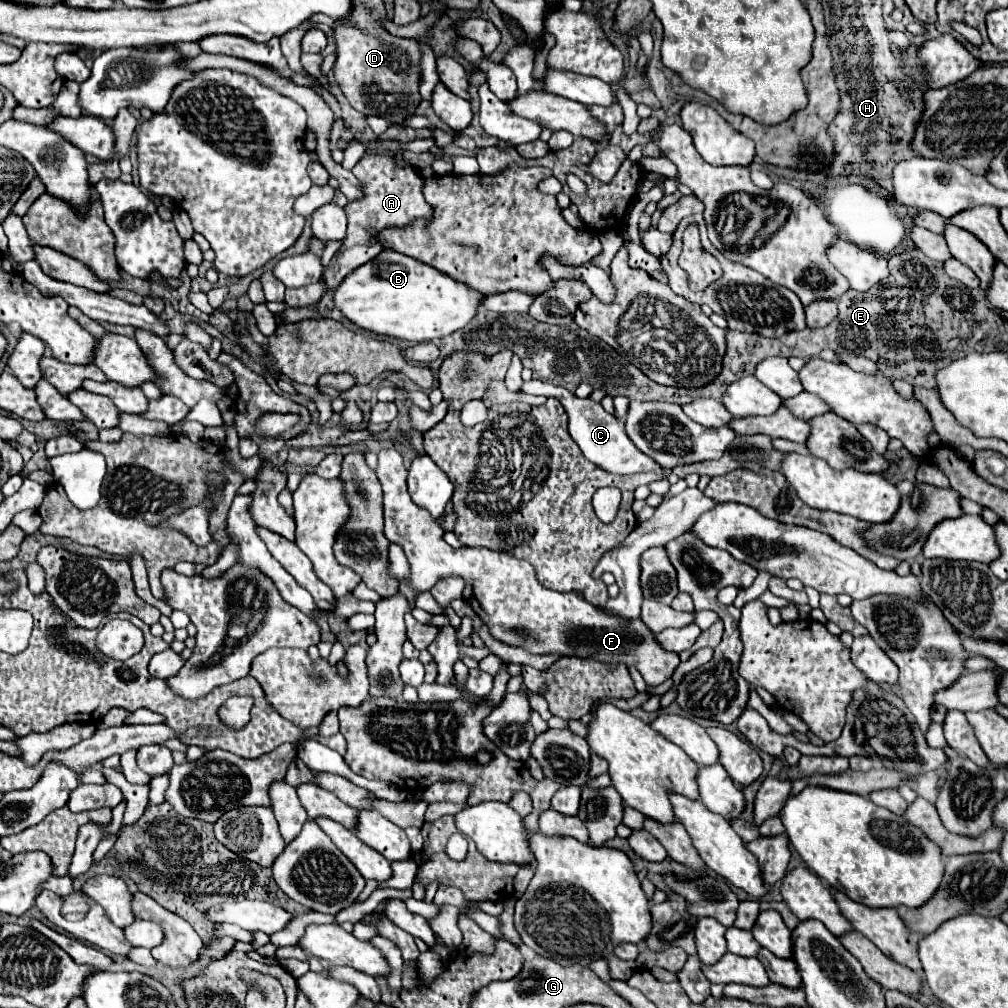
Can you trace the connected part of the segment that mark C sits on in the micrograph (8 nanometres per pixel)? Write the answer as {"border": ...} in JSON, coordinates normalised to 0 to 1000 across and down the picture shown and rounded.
{"border":[[[541,377],[519,379],[519,383],[517,383],[515,389],[519,389],[519,391],[533,391],[533,393],[541,393],[543,395],[551,394],[553,397],[557,397],[557,401],[559,401],[559,405],[561,405],[561,409],[564,413],[564,419],[563,419],[564,433],[572,438],[572,442],[576,444],[578,452],[584,458],[600,464],[602,468],[606,468],[606,470],[658,468],[652,458],[648,458],[644,452],[636,450],[636,446],[632,446],[632,442],[628,442],[628,438],[624,437],[624,433],[620,431],[620,421],[616,417],[612,417],[610,413],[602,411],[594,399],[588,399],[586,395],[576,397],[570,391],[566,391],[564,387],[561,387],[557,383],[551,383],[547,379],[541,379]]]}

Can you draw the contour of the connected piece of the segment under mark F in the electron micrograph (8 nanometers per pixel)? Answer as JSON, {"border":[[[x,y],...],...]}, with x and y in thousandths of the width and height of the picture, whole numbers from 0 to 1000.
{"border":[[[384,444],[376,446],[374,454],[372,470],[380,482],[382,532],[386,538],[396,540],[406,556],[408,575],[398,577],[398,589],[404,593],[408,603],[412,603],[412,593],[418,587],[428,585],[428,581],[438,573],[457,571],[461,575],[459,593],[485,621],[487,631],[505,641],[517,641],[531,649],[557,647],[563,651],[590,653],[602,659],[618,657],[622,661],[632,661],[644,681],[654,681],[668,671],[674,661],[674,651],[660,647],[636,615],[622,617],[620,613],[606,611],[592,601],[586,601],[572,587],[557,589],[537,581],[531,571],[531,563],[523,556],[483,544],[449,546],[439,536],[439,526],[430,512],[408,496],[404,488],[404,466],[398,450]]]}

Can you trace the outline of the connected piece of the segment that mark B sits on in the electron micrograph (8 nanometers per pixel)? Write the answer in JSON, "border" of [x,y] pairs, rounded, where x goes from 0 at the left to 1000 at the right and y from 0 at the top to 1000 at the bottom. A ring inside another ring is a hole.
{"border":[[[380,248],[372,258],[354,266],[332,286],[332,304],[354,323],[368,327],[372,331],[398,335],[406,339],[426,339],[449,331],[451,327],[463,323],[463,319],[473,312],[473,306],[481,294],[461,280],[453,280],[443,272],[438,272],[434,266],[406,256],[402,252]]]}

